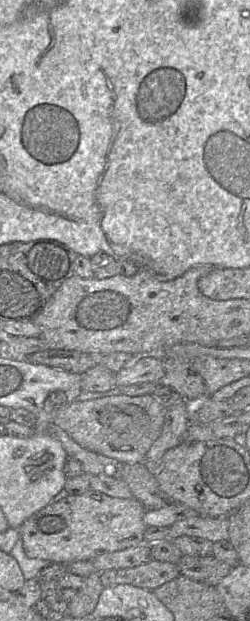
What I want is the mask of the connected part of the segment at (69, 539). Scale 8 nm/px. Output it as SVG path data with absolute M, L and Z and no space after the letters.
M89 489L83 494L68 495L58 502L51 502L34 513L19 528L20 539L30 558L47 560L51 564L92 561L104 553L145 544L145 511L134 497L112 497Z

